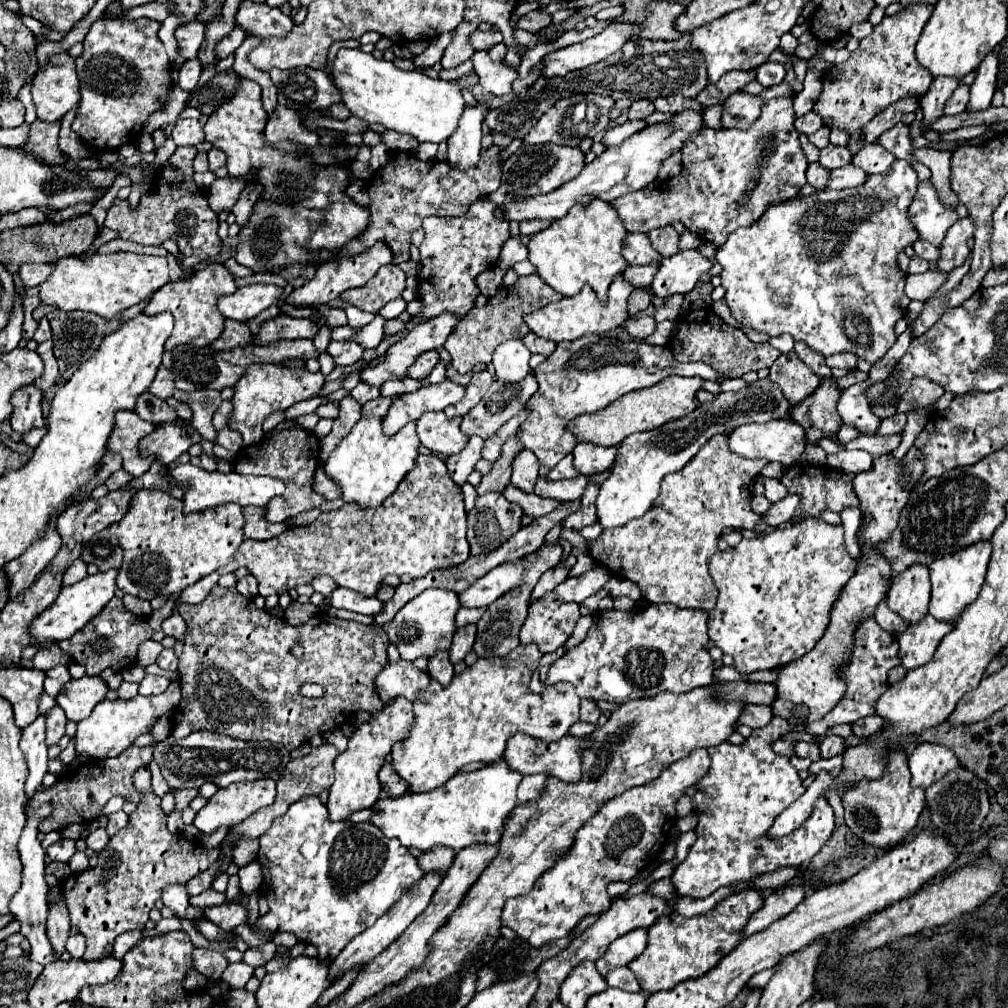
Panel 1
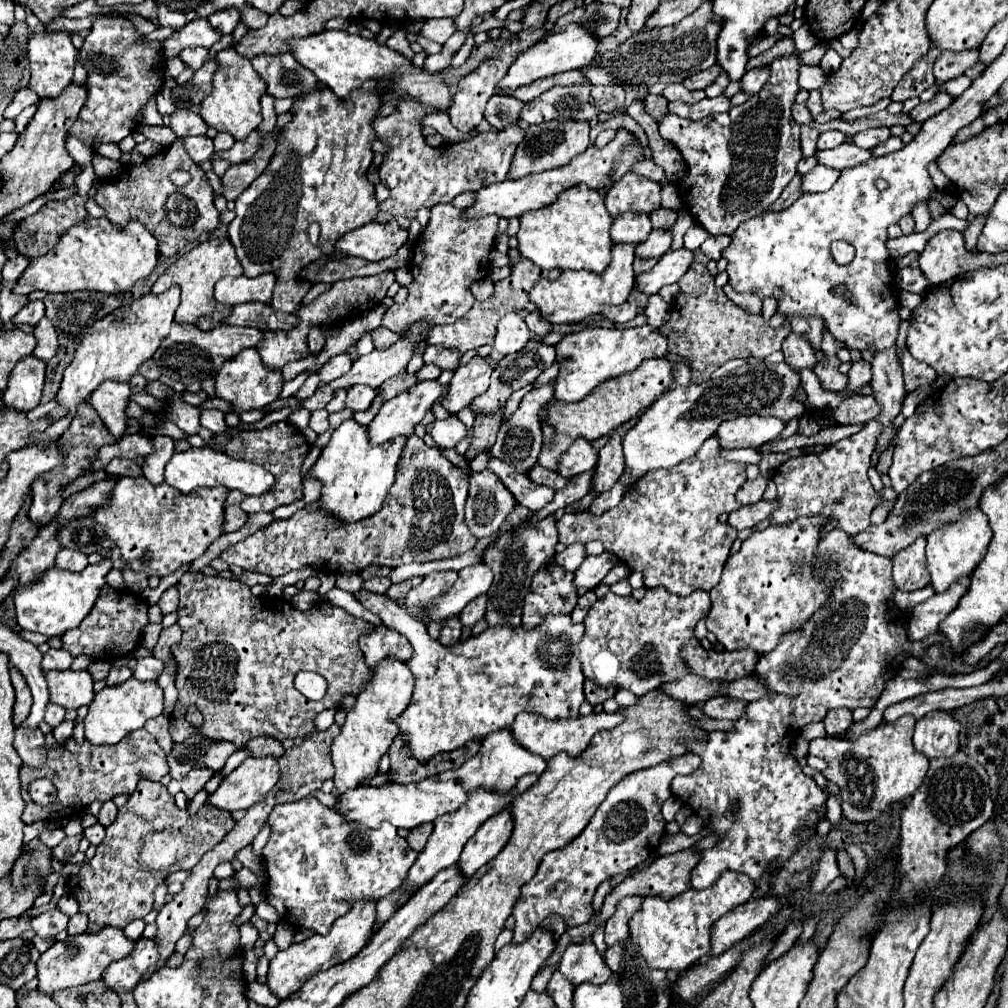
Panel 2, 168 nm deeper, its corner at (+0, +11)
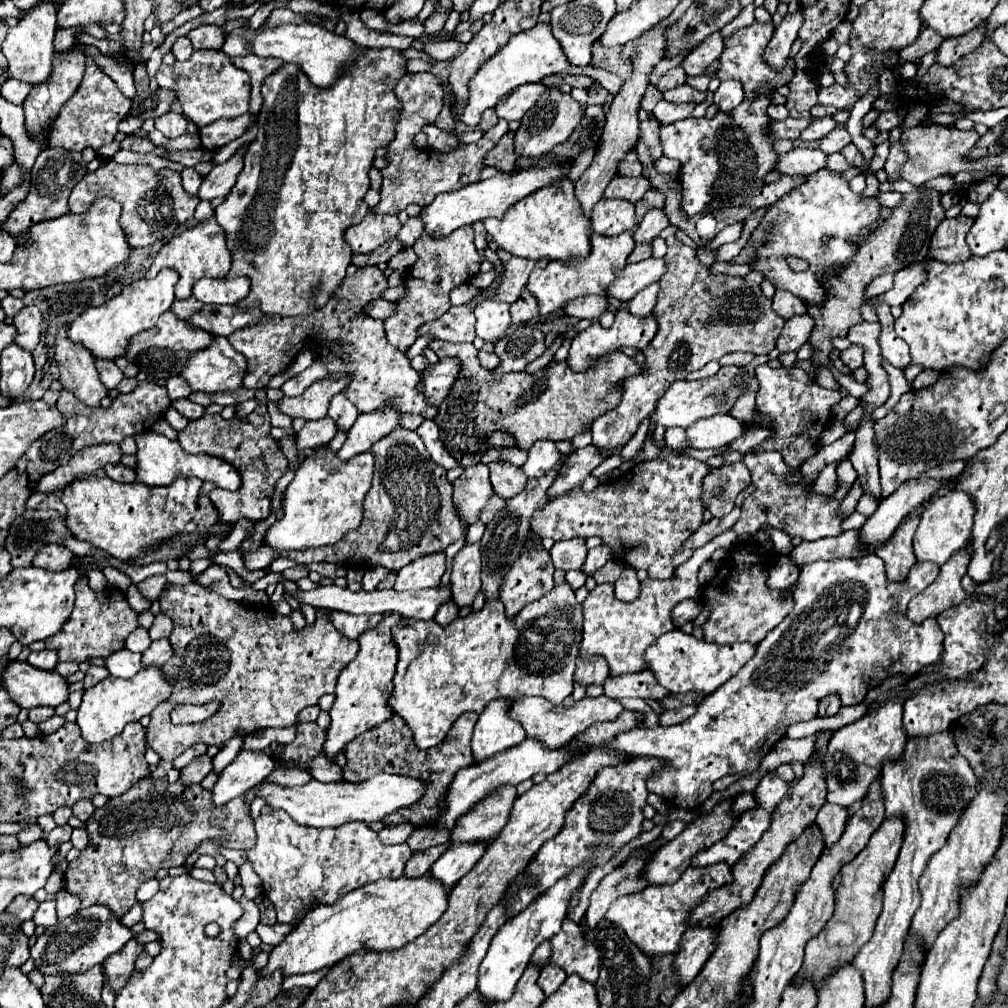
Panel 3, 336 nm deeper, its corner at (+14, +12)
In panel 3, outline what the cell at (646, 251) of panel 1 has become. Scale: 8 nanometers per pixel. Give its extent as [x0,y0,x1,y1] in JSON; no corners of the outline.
[592,200,638,236]

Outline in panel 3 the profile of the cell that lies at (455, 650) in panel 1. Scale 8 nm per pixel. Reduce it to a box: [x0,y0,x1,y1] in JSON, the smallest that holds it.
[452,542,480,608]

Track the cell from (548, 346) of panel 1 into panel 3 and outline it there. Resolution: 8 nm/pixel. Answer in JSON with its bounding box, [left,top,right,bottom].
[510,292,538,324]

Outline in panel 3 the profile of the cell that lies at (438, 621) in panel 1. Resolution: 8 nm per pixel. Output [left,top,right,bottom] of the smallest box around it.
[394,554,446,590]

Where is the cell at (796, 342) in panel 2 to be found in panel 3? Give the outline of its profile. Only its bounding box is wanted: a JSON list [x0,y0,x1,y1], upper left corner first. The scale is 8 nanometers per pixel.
[776,314,814,352]

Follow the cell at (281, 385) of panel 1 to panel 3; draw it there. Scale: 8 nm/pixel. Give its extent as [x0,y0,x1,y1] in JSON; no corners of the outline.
[182,336,246,392]

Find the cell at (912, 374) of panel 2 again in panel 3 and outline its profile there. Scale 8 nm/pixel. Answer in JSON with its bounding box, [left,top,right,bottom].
[874,302,910,370]

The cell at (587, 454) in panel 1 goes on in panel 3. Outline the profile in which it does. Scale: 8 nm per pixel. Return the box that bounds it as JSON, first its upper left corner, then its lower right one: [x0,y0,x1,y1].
[522,440,562,478]

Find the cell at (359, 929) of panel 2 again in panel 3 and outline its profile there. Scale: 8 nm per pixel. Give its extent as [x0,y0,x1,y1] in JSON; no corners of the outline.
[260,874,448,976]

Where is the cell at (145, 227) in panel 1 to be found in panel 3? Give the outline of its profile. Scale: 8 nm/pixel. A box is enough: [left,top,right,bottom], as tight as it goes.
[70,160,200,248]

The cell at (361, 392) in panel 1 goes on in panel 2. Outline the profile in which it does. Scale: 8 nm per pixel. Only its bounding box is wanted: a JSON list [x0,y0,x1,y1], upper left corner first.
[346,385,376,411]

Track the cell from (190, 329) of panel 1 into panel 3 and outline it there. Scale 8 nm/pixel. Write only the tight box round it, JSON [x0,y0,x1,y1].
[144,218,230,300]

